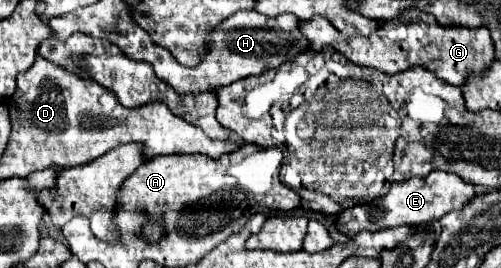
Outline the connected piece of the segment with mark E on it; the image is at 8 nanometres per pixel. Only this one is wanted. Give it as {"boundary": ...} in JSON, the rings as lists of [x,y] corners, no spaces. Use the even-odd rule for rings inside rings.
{"boundary":[[[435,171],[429,177],[411,177],[407,181],[391,185],[385,197],[343,209],[343,213],[339,213],[337,217],[335,227],[347,237],[353,237],[363,229],[375,233],[379,229],[391,229],[399,225],[421,225],[427,221],[437,221],[453,209],[461,209],[473,195],[475,187],[467,185],[459,175]]]}

